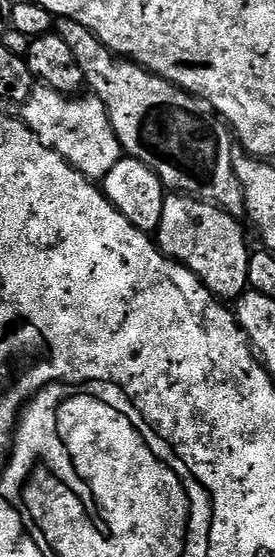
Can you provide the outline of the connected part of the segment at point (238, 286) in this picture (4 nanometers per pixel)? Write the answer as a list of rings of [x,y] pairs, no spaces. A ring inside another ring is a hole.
[[[170,195],[164,203],[164,215],[160,215],[156,240],[166,256],[191,269],[215,297],[234,303],[247,292],[250,284],[248,263],[252,249],[246,246],[242,224],[239,218],[225,213],[218,205],[197,201],[195,197]]]

